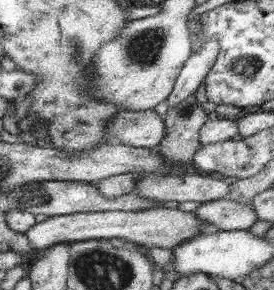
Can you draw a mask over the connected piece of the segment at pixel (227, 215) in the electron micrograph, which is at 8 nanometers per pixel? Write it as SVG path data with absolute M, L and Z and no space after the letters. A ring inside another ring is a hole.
M228 198L202 203L195 212L198 219L208 221L220 231L249 230L258 222L252 202L240 204Z

